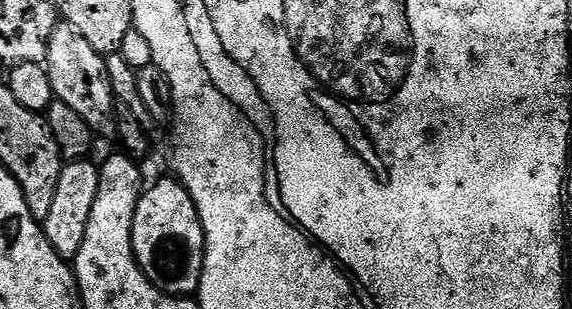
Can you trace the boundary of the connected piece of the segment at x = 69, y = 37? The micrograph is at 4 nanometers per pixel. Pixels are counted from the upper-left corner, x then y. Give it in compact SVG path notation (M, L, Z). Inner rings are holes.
M60 24L50 37L45 67L57 101L73 108L97 137L113 139L117 135L115 100L105 57L98 54L88 40L71 26Z

